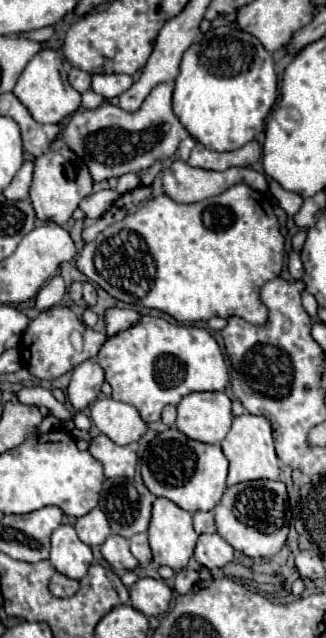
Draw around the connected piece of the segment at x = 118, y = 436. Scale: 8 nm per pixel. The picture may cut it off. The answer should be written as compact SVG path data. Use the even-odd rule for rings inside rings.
M98 398L92 404L92 422L112 442L118 442L118 446L138 442L148 430L148 424L142 422L134 406L112 398Z

